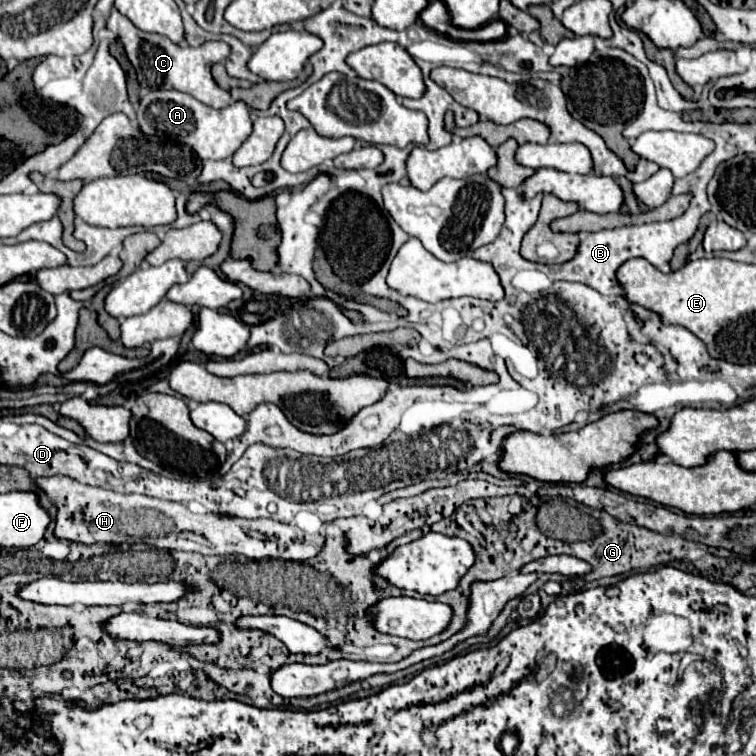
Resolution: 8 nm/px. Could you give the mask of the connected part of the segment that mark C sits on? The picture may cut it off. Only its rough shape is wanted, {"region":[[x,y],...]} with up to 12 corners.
{"region":[[111,11],[113,31],[143,89],[177,89],[221,109],[211,77],[229,45],[179,47]]}

